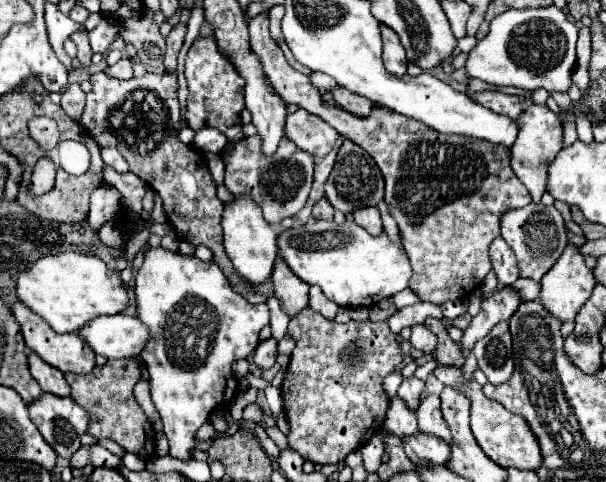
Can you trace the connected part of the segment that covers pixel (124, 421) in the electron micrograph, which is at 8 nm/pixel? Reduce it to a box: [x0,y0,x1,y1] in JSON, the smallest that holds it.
[66,358,154,460]

